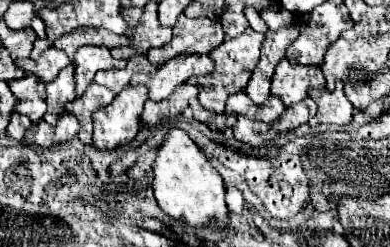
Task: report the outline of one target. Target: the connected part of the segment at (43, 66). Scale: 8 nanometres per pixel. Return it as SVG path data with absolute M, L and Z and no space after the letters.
M50 47L46 49L38 61L32 61L32 59L16 59L16 65L20 69L24 69L24 73L34 73L36 77L40 77L44 83L50 83L54 81L54 77L60 73L60 69L64 69L66 65L70 65L72 61L68 59L66 53Z

